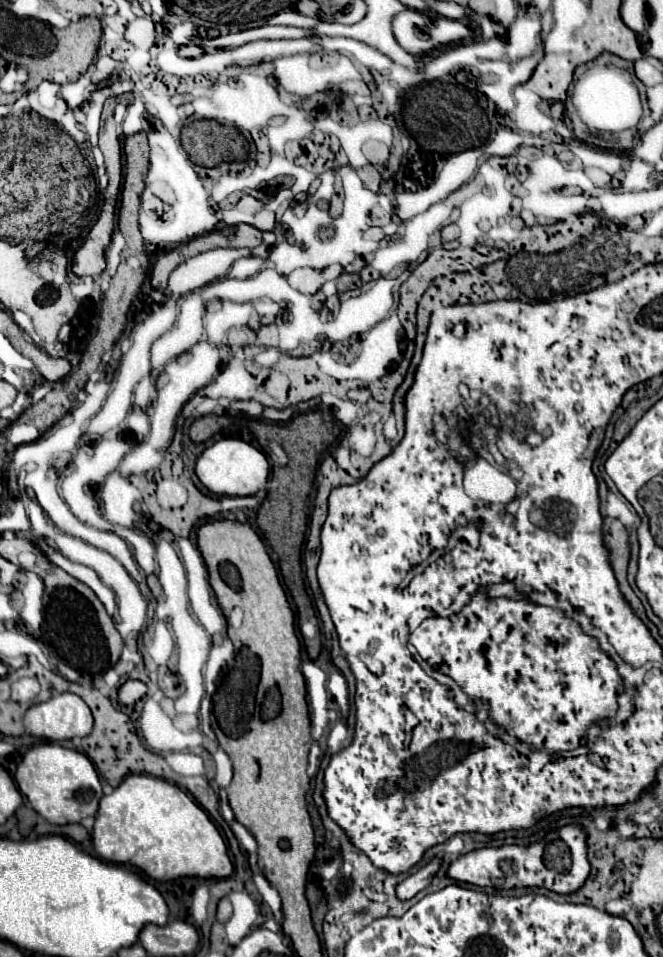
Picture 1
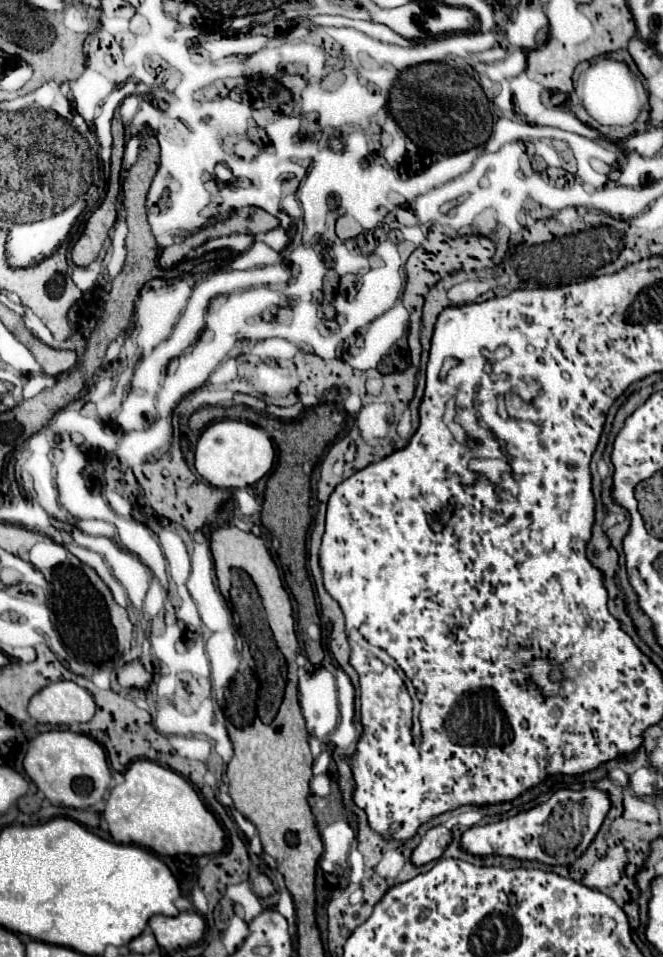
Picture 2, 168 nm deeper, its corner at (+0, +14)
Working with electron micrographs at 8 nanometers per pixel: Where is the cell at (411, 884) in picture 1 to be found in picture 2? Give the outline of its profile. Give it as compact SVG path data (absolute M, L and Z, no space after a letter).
M433 826L427 830L427 834L421 838L419 846L413 850L411 860L415 866L427 864L431 860L437 860L443 856L445 848L451 842L451 830L445 826Z

